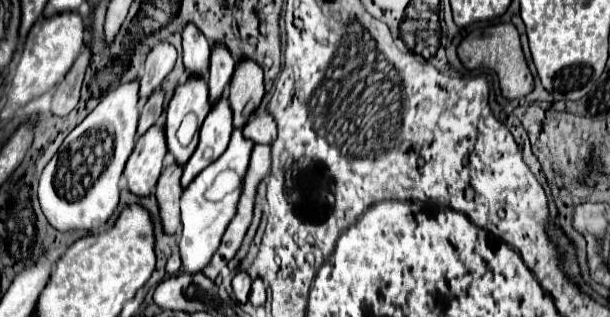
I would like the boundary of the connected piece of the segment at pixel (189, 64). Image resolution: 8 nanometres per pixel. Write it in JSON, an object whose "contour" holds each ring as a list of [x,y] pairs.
{"contour":[[[188,23],[182,31],[182,53],[184,53],[184,67],[188,75],[208,73],[210,43],[194,23]]]}

